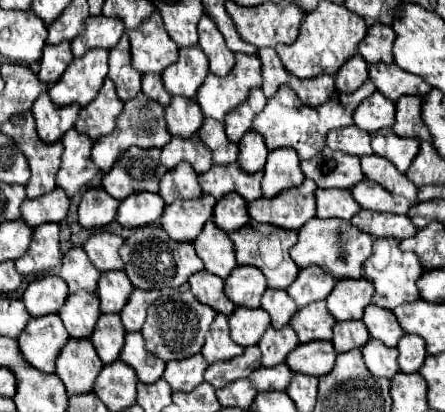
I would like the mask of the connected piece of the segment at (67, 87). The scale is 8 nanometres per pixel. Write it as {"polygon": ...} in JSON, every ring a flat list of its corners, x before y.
{"polygon":[[91,49,83,57,73,59,63,77,49,89,49,97,57,107,73,105,85,107,97,97,107,77,107,51]]}

